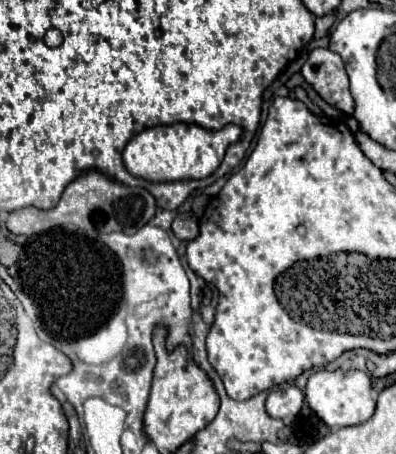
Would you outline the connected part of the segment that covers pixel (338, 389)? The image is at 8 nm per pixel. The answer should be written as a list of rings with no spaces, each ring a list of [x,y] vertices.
[[[321,370],[313,372],[303,390],[307,406],[319,416],[319,420],[329,428],[345,428],[367,422],[375,412],[375,398],[371,390],[371,378],[367,372],[357,370]]]

